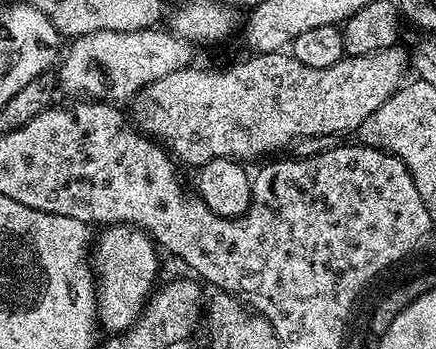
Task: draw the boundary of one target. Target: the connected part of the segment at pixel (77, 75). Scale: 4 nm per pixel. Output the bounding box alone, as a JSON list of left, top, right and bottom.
[57,29,196,104]

